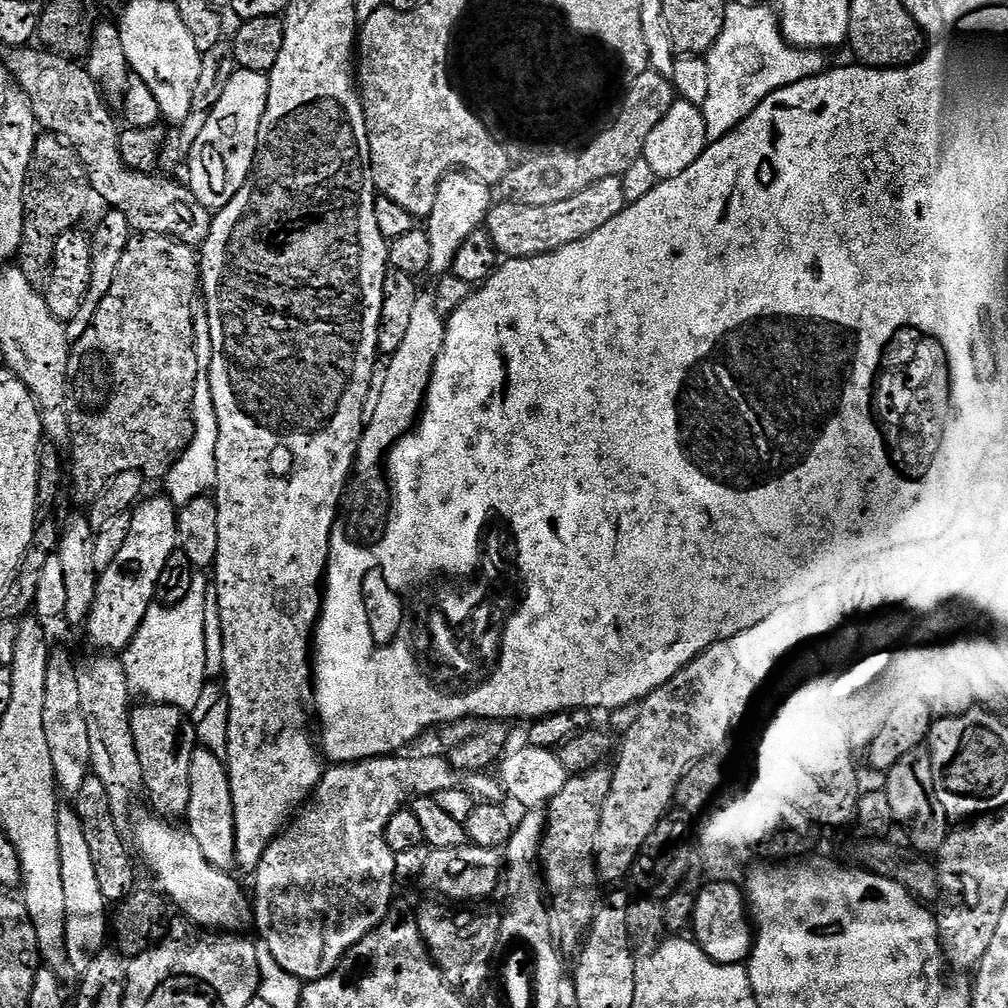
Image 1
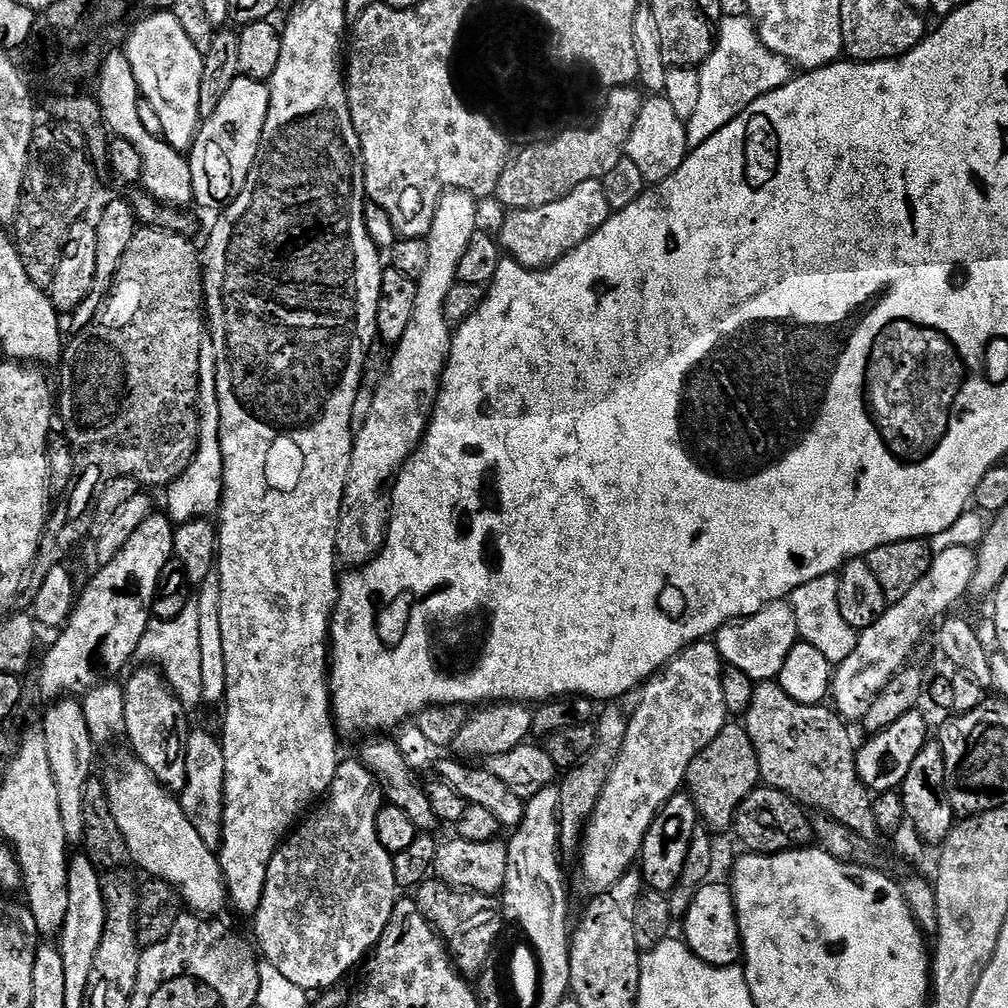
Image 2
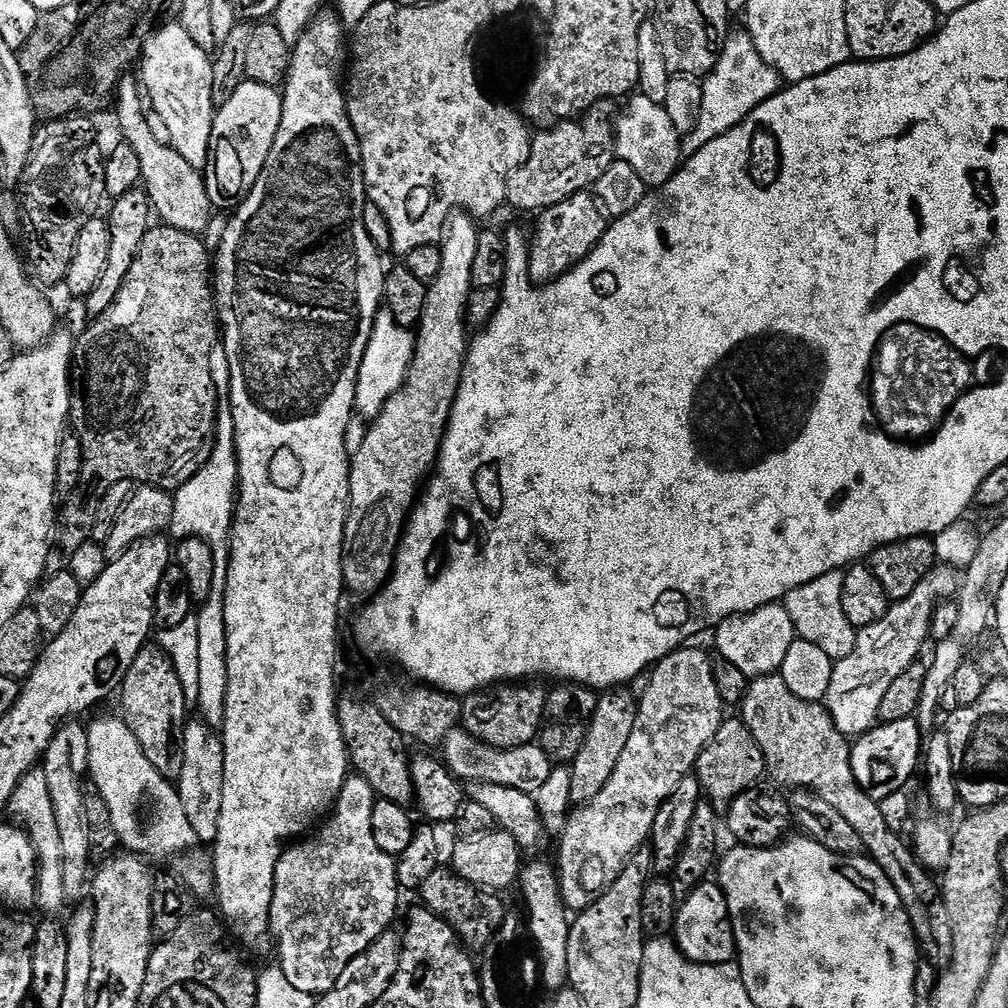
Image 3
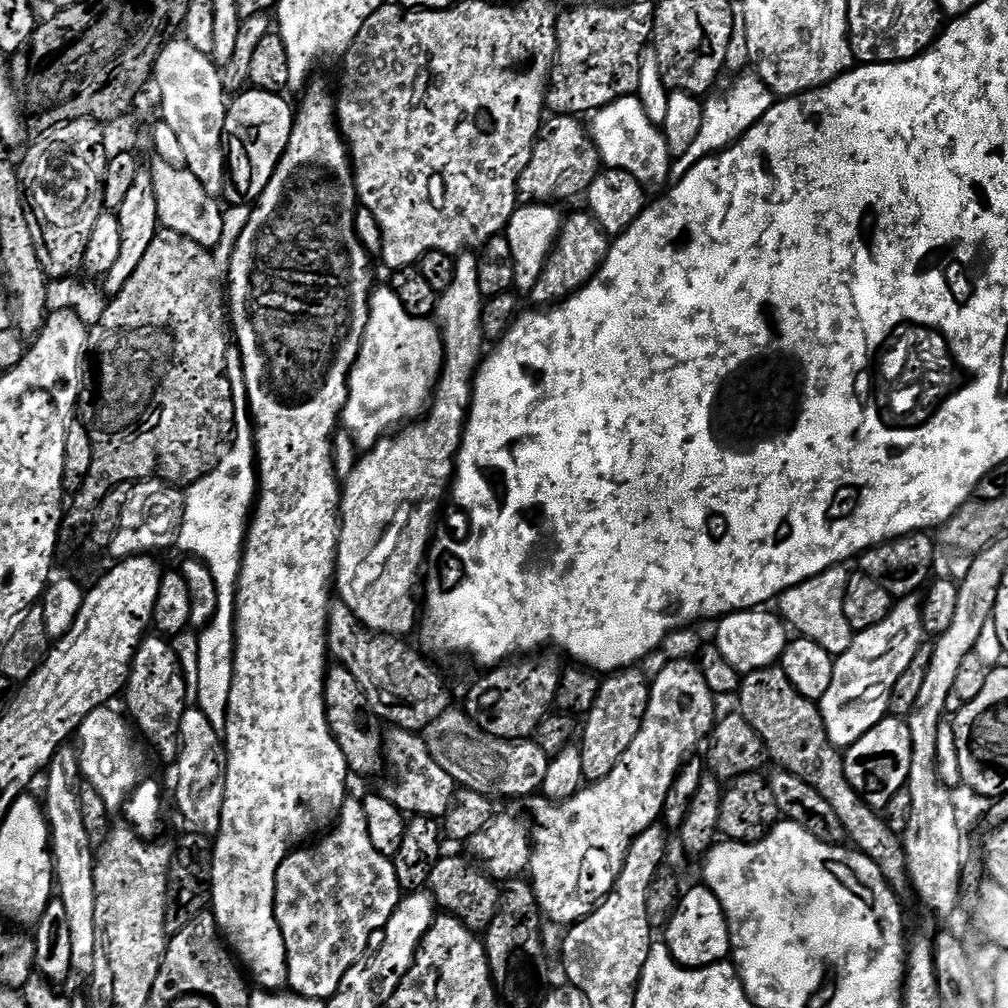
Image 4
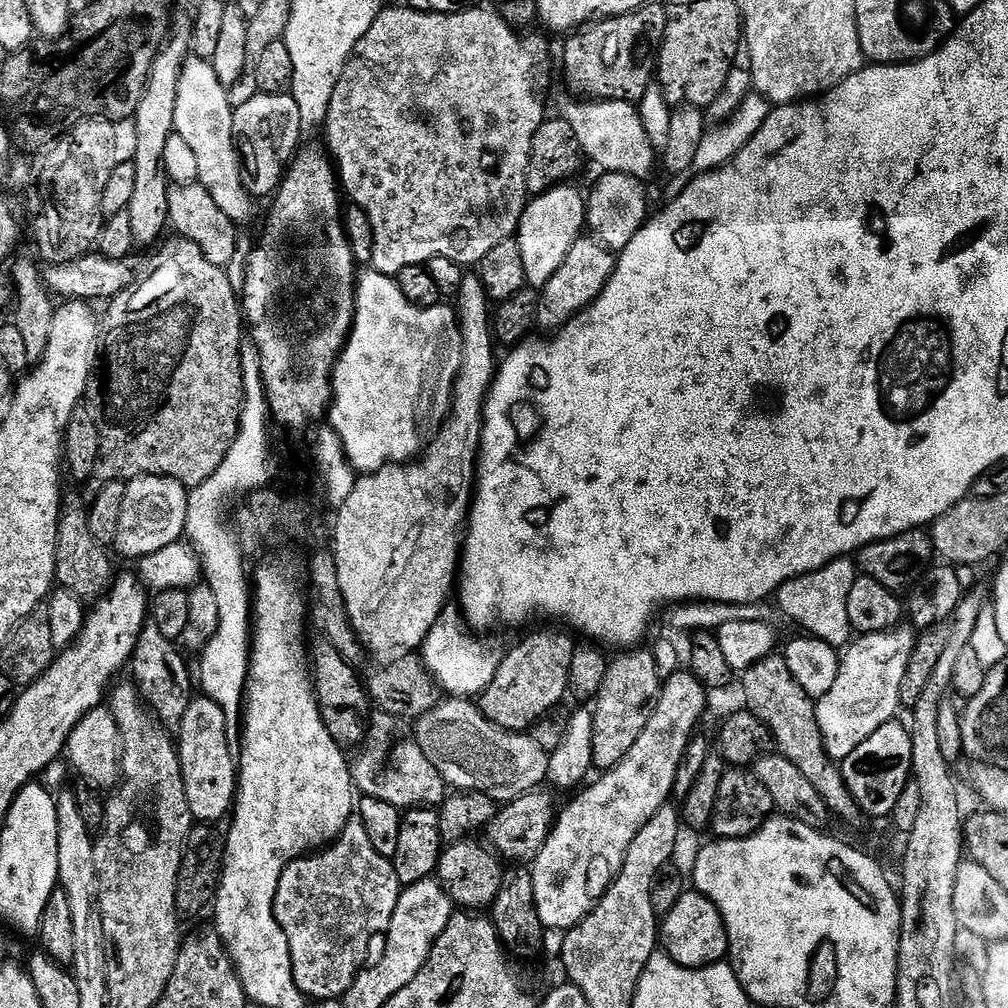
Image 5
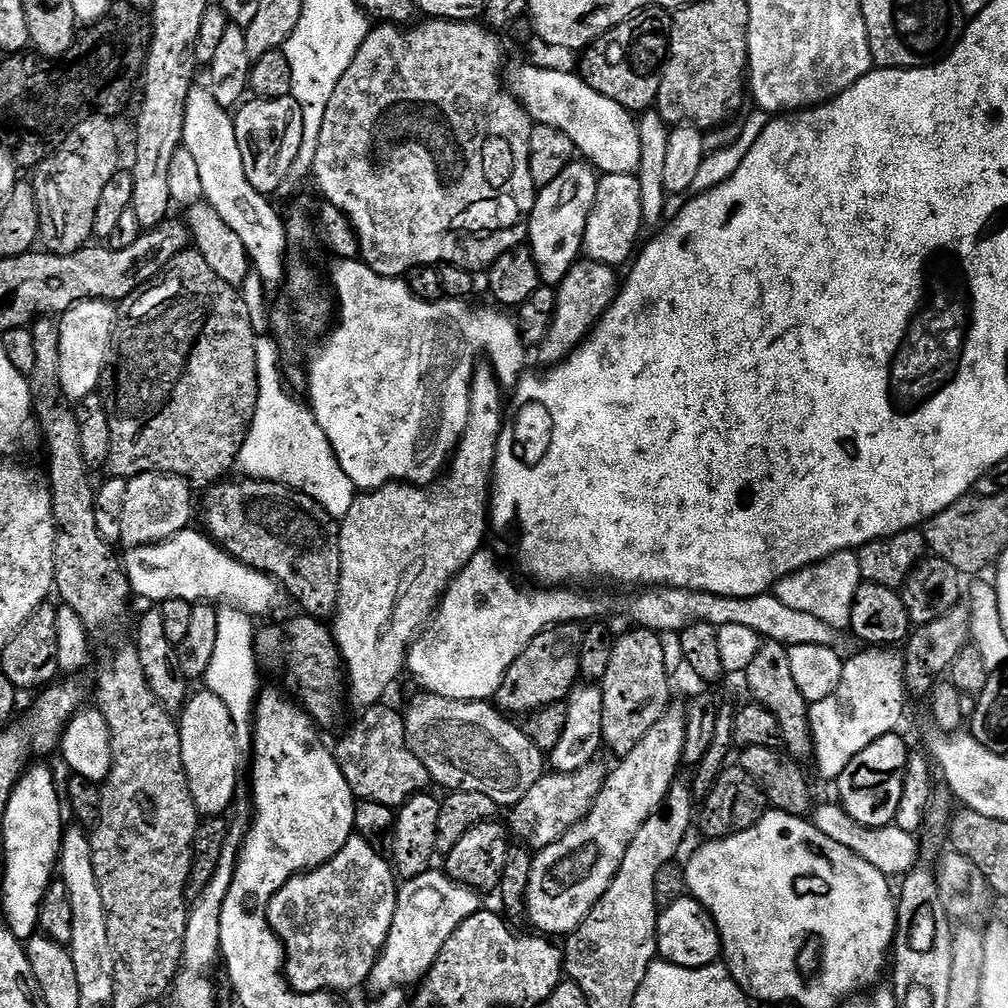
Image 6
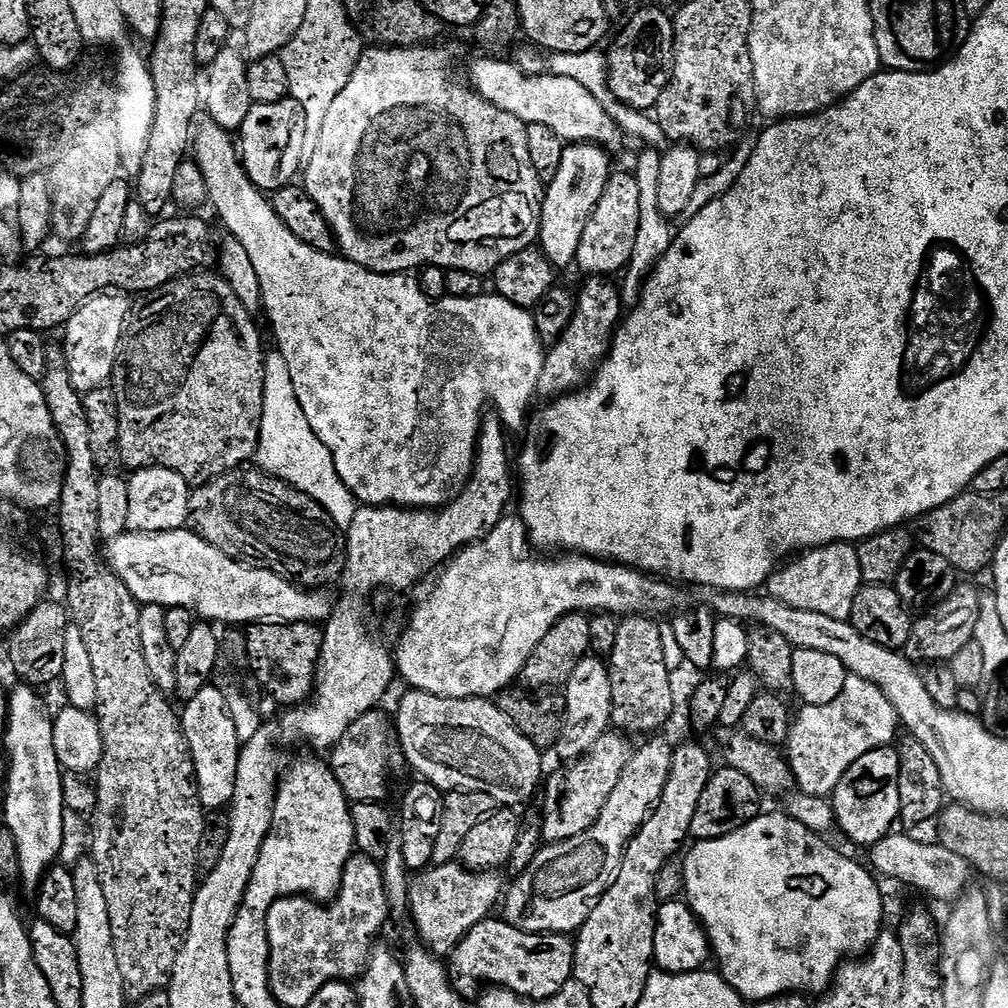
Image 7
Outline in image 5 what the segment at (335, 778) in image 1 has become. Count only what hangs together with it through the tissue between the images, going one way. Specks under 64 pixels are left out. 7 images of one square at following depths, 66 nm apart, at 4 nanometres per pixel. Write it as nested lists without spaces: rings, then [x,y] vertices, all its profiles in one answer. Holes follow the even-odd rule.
[[[353,818],[342,830],[340,837],[333,840],[327,848],[290,862],[290,866],[286,866],[278,882],[274,898],[276,921],[286,934],[286,942],[290,942],[290,962],[294,970],[294,982],[298,990],[302,990],[304,995],[313,1001],[339,1001],[344,997],[369,959],[368,947],[371,946],[372,939],[378,934],[380,936],[386,933],[390,926],[391,915],[394,914],[402,885],[394,874],[391,862],[385,863],[384,868],[380,868],[380,859],[378,850],[370,846],[370,838],[362,822],[359,818]]]

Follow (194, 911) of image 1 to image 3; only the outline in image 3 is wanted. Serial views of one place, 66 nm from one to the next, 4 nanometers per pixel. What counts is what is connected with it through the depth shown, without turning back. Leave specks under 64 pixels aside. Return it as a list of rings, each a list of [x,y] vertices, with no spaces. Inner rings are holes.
[[[119,715],[104,716],[93,724],[89,723],[87,729],[90,746],[88,776],[102,794],[106,810],[110,810],[110,822],[121,845],[129,853],[152,862],[172,860],[171,871],[193,897],[211,897],[216,891],[216,872],[212,869],[212,858],[201,847],[198,834],[194,834],[194,826],[190,826],[190,818],[186,818],[186,810],[182,810],[179,787],[154,770],[150,758],[142,754],[138,738],[134,738],[130,726],[126,726]],[[144,803],[152,804],[145,824],[140,821],[140,807]]]

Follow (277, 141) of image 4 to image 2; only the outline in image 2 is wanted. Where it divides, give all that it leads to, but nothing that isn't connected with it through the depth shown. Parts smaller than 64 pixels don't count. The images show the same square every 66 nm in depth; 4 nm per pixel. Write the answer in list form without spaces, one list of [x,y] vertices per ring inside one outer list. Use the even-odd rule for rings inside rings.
[[[237,75],[236,81],[222,94],[222,102],[201,123],[196,142],[190,149],[194,200],[198,205],[219,214],[234,203],[257,162],[264,127],[270,110],[268,84]]]

